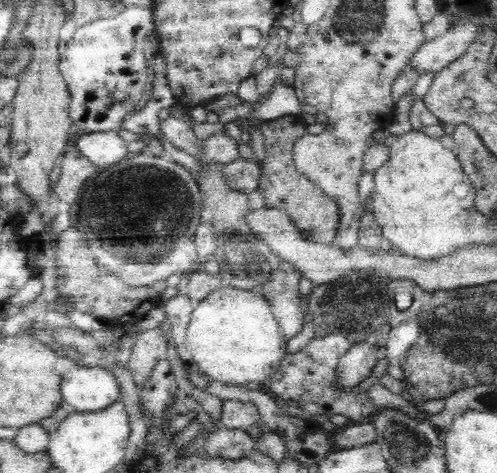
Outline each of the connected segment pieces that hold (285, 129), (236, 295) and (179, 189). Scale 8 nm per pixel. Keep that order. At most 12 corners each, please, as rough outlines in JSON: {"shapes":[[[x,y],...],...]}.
{"shapes":[[[294,113],[260,126],[260,190],[306,240],[332,245],[338,204],[293,159],[306,123]],[[262,294],[195,303],[186,348],[212,379],[266,383],[285,356]],[[126,155],[78,228],[130,286],[196,268],[204,206],[179,163]]]}

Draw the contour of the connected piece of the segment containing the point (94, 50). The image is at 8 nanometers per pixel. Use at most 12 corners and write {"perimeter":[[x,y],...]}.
{"perimeter":[[151,7],[78,28],[59,69],[80,130],[119,130],[148,82]]}

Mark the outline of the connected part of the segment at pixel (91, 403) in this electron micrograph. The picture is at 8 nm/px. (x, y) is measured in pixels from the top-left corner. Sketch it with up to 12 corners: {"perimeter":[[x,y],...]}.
{"perimeter":[[71,364],[62,398],[76,412],[121,398],[115,371]]}

